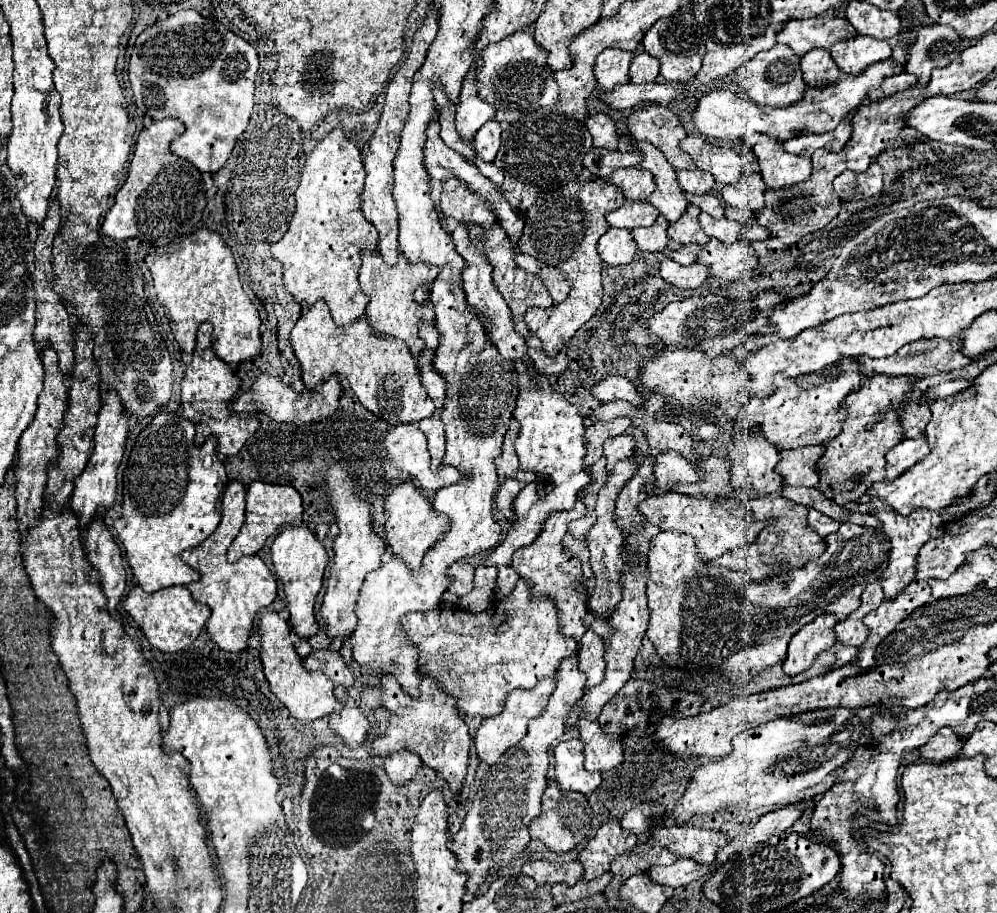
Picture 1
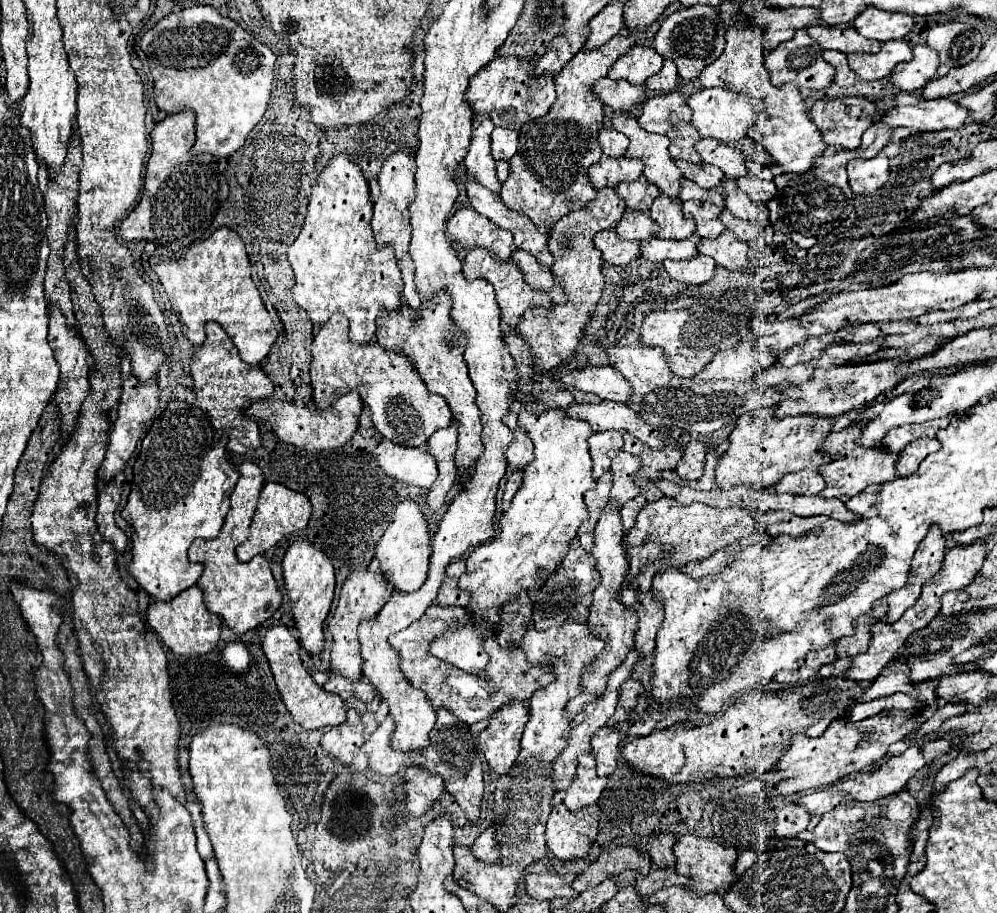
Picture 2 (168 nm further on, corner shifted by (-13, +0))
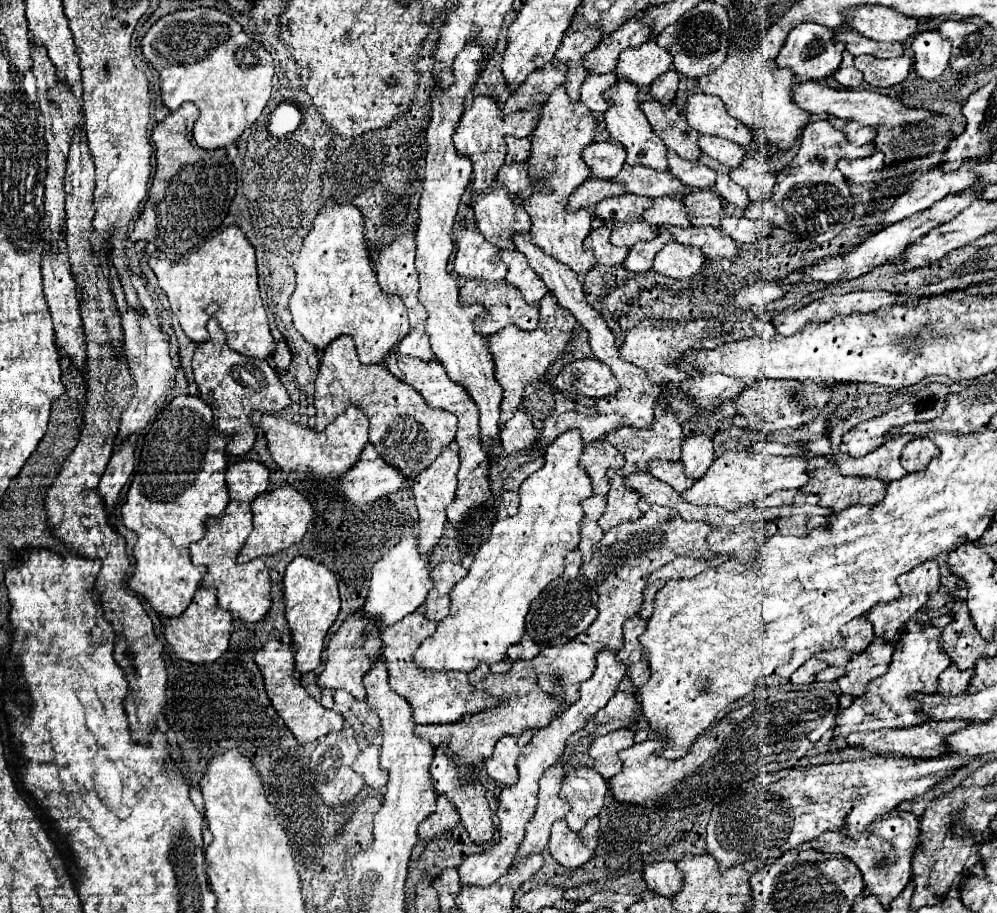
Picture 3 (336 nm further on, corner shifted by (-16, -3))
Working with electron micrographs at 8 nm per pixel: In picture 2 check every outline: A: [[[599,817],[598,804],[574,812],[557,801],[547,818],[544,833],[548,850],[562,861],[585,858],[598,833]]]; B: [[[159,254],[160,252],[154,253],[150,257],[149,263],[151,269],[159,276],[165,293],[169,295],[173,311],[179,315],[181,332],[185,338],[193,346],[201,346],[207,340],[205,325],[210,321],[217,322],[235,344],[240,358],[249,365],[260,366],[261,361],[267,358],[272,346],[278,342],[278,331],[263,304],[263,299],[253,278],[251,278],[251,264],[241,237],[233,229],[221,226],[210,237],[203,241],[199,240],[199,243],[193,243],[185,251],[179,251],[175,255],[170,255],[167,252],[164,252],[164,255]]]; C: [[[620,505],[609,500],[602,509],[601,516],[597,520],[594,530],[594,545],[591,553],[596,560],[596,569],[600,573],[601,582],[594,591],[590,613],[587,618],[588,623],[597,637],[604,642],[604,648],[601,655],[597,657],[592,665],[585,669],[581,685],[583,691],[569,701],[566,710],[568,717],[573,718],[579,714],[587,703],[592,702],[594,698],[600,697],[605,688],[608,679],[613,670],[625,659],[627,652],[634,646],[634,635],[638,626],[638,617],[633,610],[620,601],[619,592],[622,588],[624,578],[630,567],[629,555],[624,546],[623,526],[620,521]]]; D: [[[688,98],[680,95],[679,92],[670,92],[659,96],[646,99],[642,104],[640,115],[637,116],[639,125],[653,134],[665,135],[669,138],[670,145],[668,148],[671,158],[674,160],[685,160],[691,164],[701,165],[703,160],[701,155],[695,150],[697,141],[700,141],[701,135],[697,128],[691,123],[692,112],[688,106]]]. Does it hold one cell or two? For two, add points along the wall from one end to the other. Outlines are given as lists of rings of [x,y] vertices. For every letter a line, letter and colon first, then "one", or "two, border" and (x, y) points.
A: one
B: one
C: one
D: one

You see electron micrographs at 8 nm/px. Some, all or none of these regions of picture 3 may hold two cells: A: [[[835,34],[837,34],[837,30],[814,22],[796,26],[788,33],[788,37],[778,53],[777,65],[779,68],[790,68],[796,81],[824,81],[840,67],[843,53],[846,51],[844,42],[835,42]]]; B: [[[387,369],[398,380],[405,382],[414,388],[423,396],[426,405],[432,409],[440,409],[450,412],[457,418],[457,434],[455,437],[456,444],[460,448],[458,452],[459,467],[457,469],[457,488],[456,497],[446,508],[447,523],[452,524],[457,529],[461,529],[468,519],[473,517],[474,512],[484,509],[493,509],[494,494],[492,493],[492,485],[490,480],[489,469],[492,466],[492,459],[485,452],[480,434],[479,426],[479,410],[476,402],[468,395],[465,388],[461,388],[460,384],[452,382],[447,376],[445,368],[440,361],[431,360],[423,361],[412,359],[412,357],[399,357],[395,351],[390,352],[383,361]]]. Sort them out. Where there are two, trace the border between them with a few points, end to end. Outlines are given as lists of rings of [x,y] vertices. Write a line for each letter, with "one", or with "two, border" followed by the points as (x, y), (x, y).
A: one
B: one

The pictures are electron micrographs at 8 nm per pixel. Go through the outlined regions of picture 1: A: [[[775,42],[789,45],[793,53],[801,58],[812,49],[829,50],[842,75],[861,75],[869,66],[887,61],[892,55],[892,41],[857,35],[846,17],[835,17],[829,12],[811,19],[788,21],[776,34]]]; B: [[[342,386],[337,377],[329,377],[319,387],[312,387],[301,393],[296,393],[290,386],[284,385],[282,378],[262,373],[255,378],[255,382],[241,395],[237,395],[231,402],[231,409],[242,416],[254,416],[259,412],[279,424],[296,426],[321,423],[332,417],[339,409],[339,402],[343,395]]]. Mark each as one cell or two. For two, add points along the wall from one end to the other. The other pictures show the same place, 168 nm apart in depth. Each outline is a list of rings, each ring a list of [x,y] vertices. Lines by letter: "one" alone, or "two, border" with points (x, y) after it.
A: two, border (857, 36), (840, 40), (829, 50)
B: one

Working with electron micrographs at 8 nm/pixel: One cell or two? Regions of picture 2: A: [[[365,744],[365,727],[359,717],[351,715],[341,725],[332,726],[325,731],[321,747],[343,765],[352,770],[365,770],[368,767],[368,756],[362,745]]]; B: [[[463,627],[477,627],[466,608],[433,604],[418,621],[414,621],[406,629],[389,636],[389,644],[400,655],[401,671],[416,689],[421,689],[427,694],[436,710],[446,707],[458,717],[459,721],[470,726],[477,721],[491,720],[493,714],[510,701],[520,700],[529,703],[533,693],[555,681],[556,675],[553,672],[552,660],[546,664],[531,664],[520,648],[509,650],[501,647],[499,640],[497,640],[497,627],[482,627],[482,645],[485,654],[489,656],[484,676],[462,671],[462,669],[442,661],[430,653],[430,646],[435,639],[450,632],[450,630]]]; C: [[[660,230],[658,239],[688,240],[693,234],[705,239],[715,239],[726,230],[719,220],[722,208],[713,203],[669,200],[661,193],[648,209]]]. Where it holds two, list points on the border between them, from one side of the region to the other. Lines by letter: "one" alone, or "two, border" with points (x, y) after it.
A: one
B: one
C: two, border (681, 203), (682, 213), (687, 218), (692, 218), (695, 221), (696, 233)

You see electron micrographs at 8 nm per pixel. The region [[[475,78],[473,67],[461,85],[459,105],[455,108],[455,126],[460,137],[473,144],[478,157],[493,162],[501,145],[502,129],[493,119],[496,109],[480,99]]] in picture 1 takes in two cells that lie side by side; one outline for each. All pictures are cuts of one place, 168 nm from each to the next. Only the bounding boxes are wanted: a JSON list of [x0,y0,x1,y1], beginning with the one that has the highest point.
[[455,68,496,142],[474,119,502,162]]

